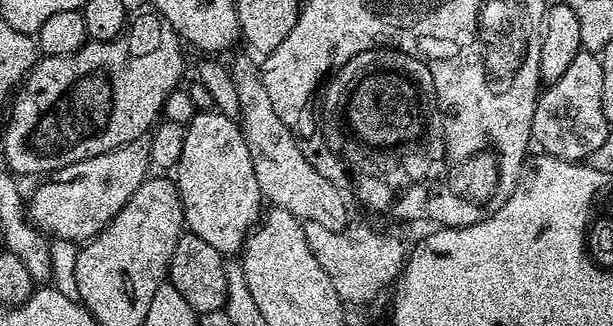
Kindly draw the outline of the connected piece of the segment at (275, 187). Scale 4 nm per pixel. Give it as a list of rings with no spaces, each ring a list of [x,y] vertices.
[[[238,58],[234,62],[234,66],[229,67],[229,72],[236,86],[236,96],[240,96],[242,135],[248,144],[248,152],[252,156],[252,168],[256,168],[256,184],[260,184],[263,199],[271,207],[292,212],[292,216],[296,216],[302,222],[324,224],[324,228],[332,228],[333,230],[347,229],[345,202],[347,199],[344,197],[343,191],[339,190],[325,173],[317,171],[312,164],[308,164],[304,152],[298,147],[298,139],[286,127],[284,120],[280,120],[280,116],[276,116],[276,108],[272,108],[272,100],[268,100],[268,92],[264,92],[259,67],[255,63],[253,66],[246,58]]]

